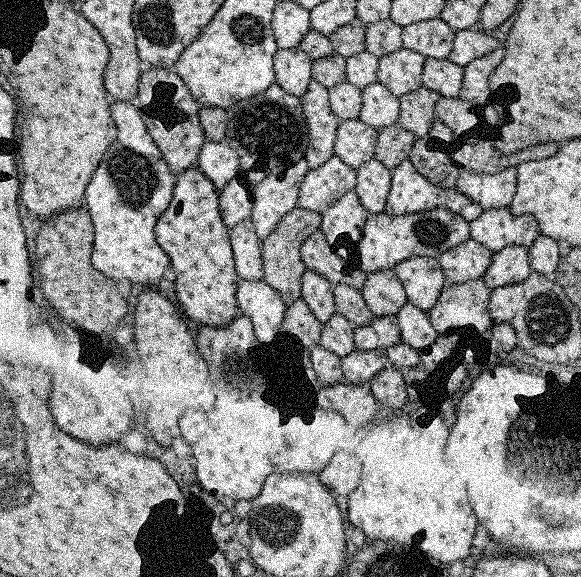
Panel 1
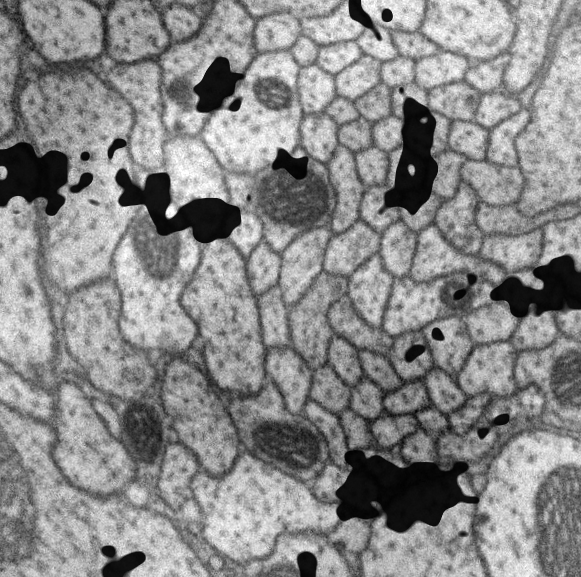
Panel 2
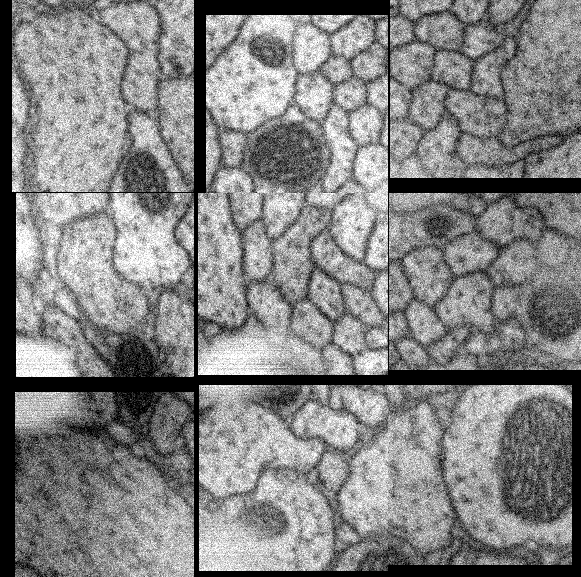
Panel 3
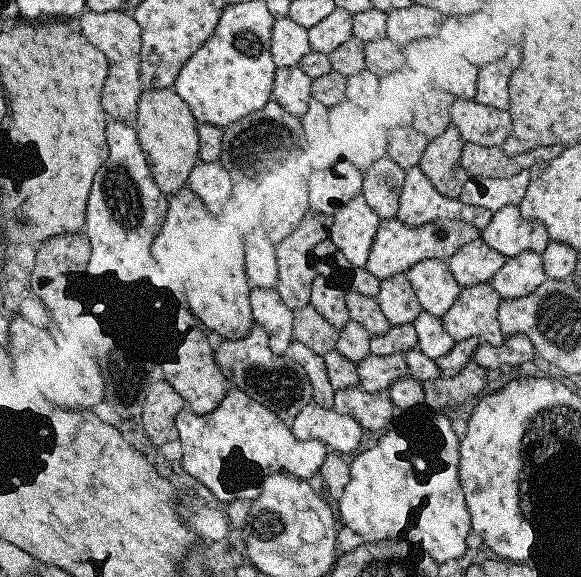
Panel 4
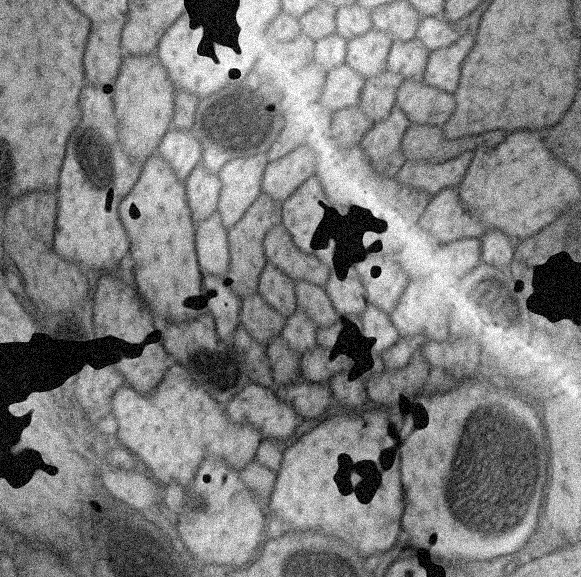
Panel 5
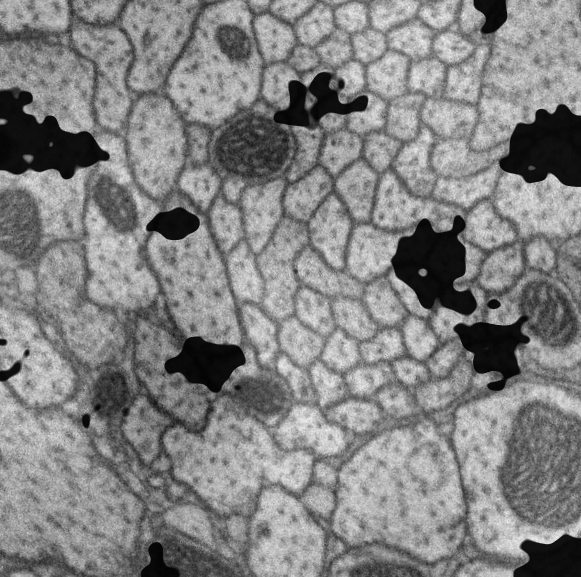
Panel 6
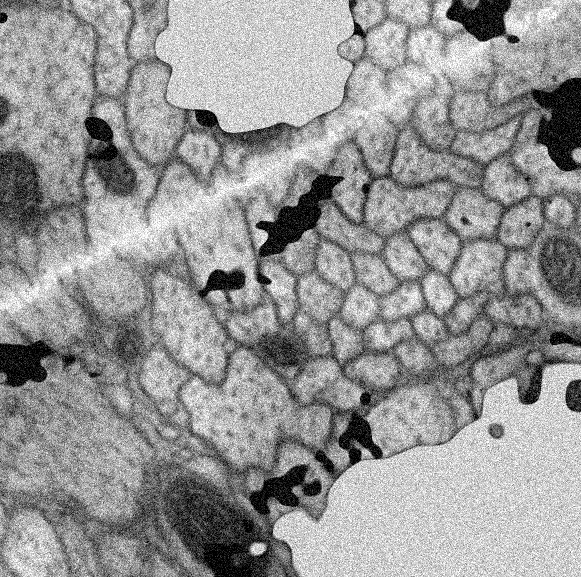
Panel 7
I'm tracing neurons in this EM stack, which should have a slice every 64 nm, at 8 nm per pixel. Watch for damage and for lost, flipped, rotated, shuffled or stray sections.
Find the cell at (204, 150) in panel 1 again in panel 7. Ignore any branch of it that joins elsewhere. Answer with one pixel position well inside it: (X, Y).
(197, 151)

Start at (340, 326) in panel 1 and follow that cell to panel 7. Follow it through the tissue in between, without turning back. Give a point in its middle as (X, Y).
(359, 308)

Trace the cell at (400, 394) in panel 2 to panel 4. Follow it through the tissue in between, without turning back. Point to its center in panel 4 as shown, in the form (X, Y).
(399, 339)

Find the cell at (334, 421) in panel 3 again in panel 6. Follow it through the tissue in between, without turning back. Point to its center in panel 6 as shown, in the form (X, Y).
(305, 427)

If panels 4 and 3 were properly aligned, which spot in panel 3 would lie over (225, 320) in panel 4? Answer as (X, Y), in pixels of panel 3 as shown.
(220, 316)

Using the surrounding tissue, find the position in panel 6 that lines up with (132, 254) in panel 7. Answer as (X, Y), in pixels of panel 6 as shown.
(114, 306)

